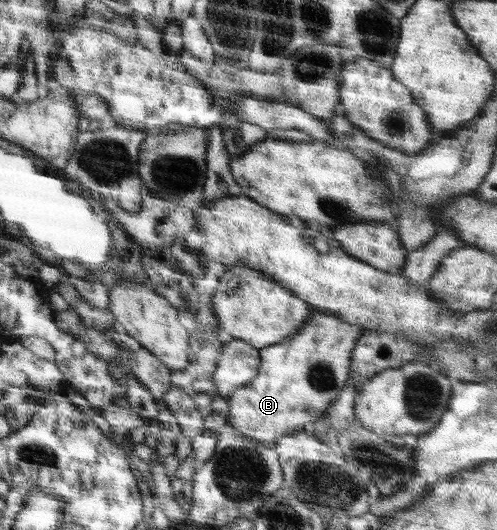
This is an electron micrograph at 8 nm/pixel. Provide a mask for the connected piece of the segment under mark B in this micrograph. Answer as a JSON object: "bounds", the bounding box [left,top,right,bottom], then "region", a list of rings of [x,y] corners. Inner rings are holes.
{"bounds":[224,308,362,451],"region":[[[313,308],[312,316],[294,335],[285,337],[276,345],[260,349],[260,374],[247,386],[231,394],[227,400],[228,409],[224,412],[227,423],[231,423],[241,436],[255,440],[260,447],[275,451],[277,440],[285,438],[285,434],[310,429],[314,422],[321,422],[325,418],[326,410],[334,403],[349,378],[352,352],[362,333],[360,326],[344,321],[333,313]]]}

